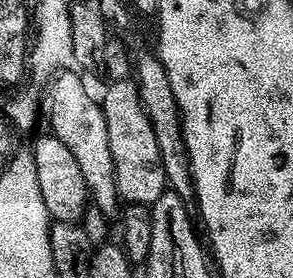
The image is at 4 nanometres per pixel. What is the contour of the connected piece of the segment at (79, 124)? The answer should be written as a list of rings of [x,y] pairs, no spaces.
[[[62,71],[49,82],[50,90],[46,93],[46,105],[50,108],[50,129],[53,136],[60,139],[72,151],[80,172],[84,175],[84,183],[88,190],[89,200],[104,214],[117,214],[120,209],[120,198],[114,182],[114,164],[112,163],[112,150],[108,147],[108,123],[104,123],[104,111],[101,104],[86,90],[86,85],[74,74],[74,71]]]

